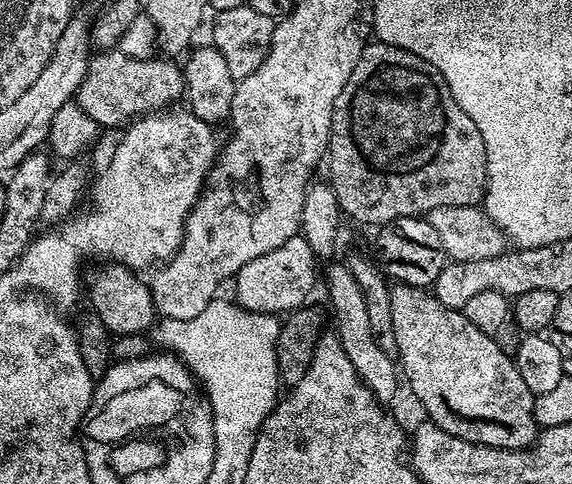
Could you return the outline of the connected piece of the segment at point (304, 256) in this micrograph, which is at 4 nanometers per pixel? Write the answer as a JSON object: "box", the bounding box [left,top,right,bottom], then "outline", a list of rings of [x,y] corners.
{"box":[233,234,316,315],"outline":[[[301,234],[293,235],[280,249],[248,261],[233,280],[233,298],[245,311],[258,311],[262,315],[278,315],[298,310],[307,302],[310,290],[314,287],[314,266],[316,260],[308,241]]]}

